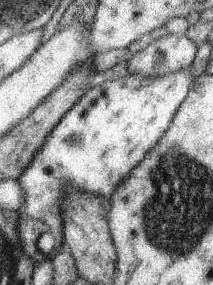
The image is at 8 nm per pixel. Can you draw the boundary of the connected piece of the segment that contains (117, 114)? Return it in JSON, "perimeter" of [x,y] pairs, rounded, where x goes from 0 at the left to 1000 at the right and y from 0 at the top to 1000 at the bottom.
{"perimeter":[[[897,232],[775,267],[662,267],[596,253],[559,281],[460,281],[352,358],[221,474],[192,526],[89,618],[117,674],[80,751],[85,832],[113,888],[192,930],[300,860],[286,758],[291,646],[512,698],[549,646],[690,547],[775,470],[812,411],[915,288]]]}

